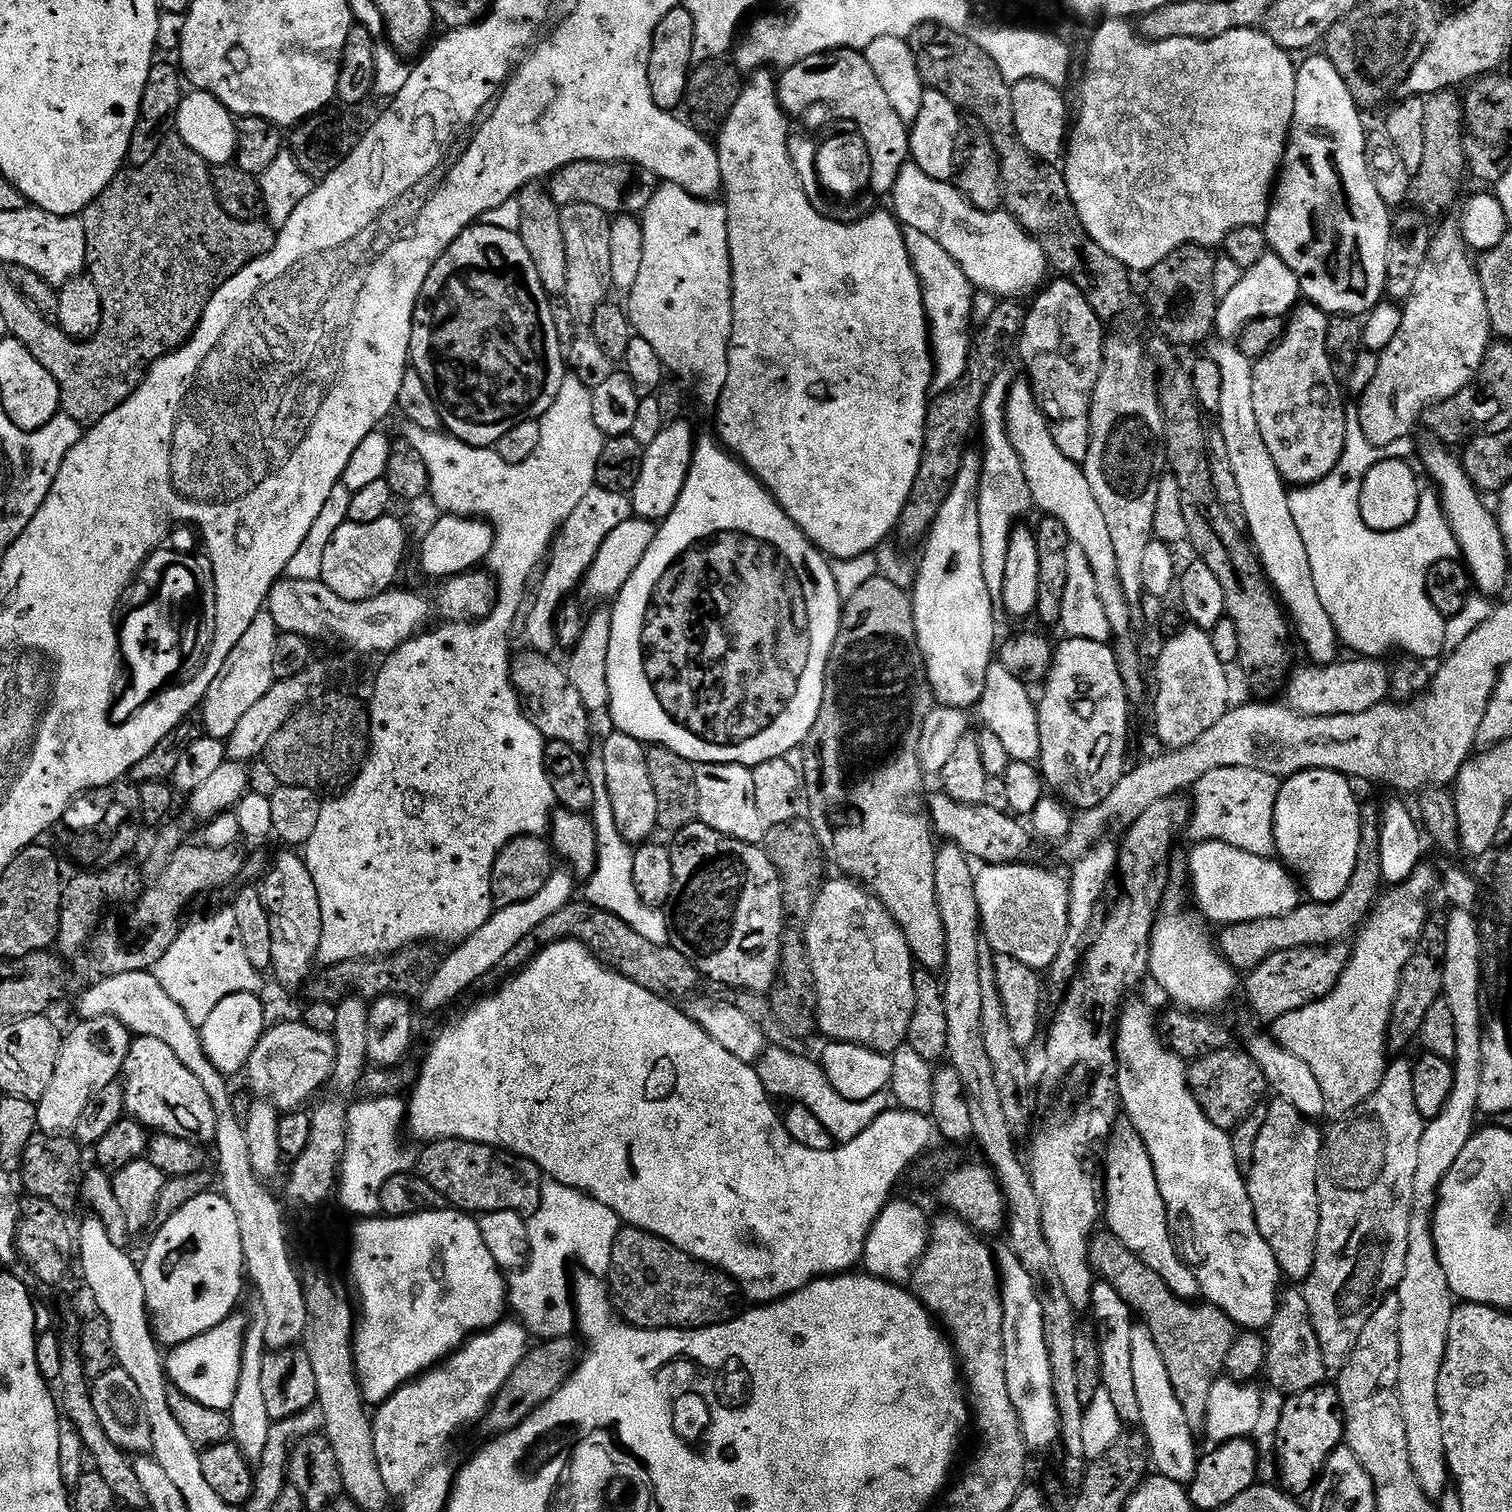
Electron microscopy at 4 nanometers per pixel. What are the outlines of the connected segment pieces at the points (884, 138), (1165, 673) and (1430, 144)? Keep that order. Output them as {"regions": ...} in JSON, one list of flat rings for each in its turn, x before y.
{"regions":[[[835,48,832,52,823,52,806,58,794,66,783,69,778,76,780,106,789,117,803,114,815,104,829,104,837,112,839,119,851,122,859,128,866,138,872,163,871,191,887,197,898,182,898,174,909,163,908,151,909,125,898,118,890,97,882,90,878,77,870,62,866,62,863,51,855,48]],[[1187,627,1165,642,1156,660,1156,736,1168,750,1198,742,1230,707,1229,669,1214,654,1211,635,1201,628]],[[1455,91,1435,92,1424,100,1426,106,1426,147,1422,166,1412,177,1410,200,1419,211,1429,218,1444,212,1460,196,1464,184,1464,172,1469,171,1464,153,1464,102]]]}

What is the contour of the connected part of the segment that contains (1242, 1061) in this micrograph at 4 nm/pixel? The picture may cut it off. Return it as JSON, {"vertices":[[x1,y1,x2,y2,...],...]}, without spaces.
{"vertices":[[1235,1046,1219,1048,1208,1056,1201,1056,1199,1060,1195,1061,1188,1070,1188,1088,1194,1094,1198,1106,1202,1106,1206,1118,1210,1118,1210,1122,1214,1122,1214,1126,1225,1130,1239,1127,1254,1108,1262,1103,1265,1099,1264,1095,1269,1095,1270,1092,1266,1074,1262,1074,1262,1066,1258,1066,1258,1062,1247,1050,1240,1049,1239,1052]]}

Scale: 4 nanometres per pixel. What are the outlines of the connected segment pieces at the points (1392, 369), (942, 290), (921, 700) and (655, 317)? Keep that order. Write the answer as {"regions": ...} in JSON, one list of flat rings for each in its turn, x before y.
{"regions":[[[1455,223,1442,225,1433,235,1426,266,1422,266,1422,274,1418,274,1418,283,1402,311,1402,326,1398,326,1394,342,1390,342,1390,346,1379,353,1378,374,1374,374,1374,382,1370,382,1358,400,1362,434,1366,434,1374,446,1385,450,1391,449,1391,444,1406,439,1433,404,1441,404,1451,396,1461,395,1463,389,1475,381,1494,336,1477,261,1464,240,1463,232]],[[904,228,904,241,910,262,918,274,918,282,922,286,928,338,932,345,931,391,939,394,953,388,962,374,966,374,966,358,970,354,973,328,986,324,999,301,992,292,974,292,972,283,968,281,966,274,962,274,962,266,958,266,958,262,954,262,950,253,941,244,934,242,934,238,913,228]],[[873,574,869,580,864,580,852,592,852,597,845,599,840,614,840,629,836,635,836,641,832,647,832,653,826,666,824,675,824,693,822,694,822,706,814,726,810,730,808,739,802,745,804,752,804,764,802,763,802,779,804,781,804,796,806,797,806,816,816,828,817,837,823,851,841,868,845,877,851,878,858,884,863,884,873,896,879,898,882,906,892,915,894,922,906,934,906,942,912,951,913,961,921,969,933,974,939,973,946,962,946,926,942,926,942,914,938,910,938,894,934,886,936,877,936,849,937,841,934,839,934,829,929,817,923,811,917,809,916,795,924,784,926,773,920,766,918,746,922,738,922,726,934,707,932,687,928,681,928,672,924,668,924,655,920,653,918,646,918,634,914,626,914,610,912,609,912,597,909,589,902,586,894,586,884,576]],[[663,183,657,187,654,198,650,200,640,218,643,226,642,270,638,270,638,282,634,282,632,292,636,296,636,316,634,312,635,335,646,338,658,358,662,358,665,369,669,373,677,372,680,376,689,376,696,383,698,391,704,395,708,406,715,406,720,401,722,390,726,390,726,374,728,373,728,355,730,354,730,338,732,337,732,263,730,262,730,242,728,241,728,211,723,203,713,202,708,198,692,196,677,184]]]}

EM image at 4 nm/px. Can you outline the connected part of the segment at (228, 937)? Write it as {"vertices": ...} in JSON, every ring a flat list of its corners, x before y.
{"vertices":[[224,906,221,912,205,920,185,923,174,946,156,963,154,975,162,982,162,990,178,1002,186,1018,199,1029,222,998,230,998,230,994,259,993,265,979,257,968,250,966,250,958,246,958,242,934,238,934,238,918,231,906]]}

